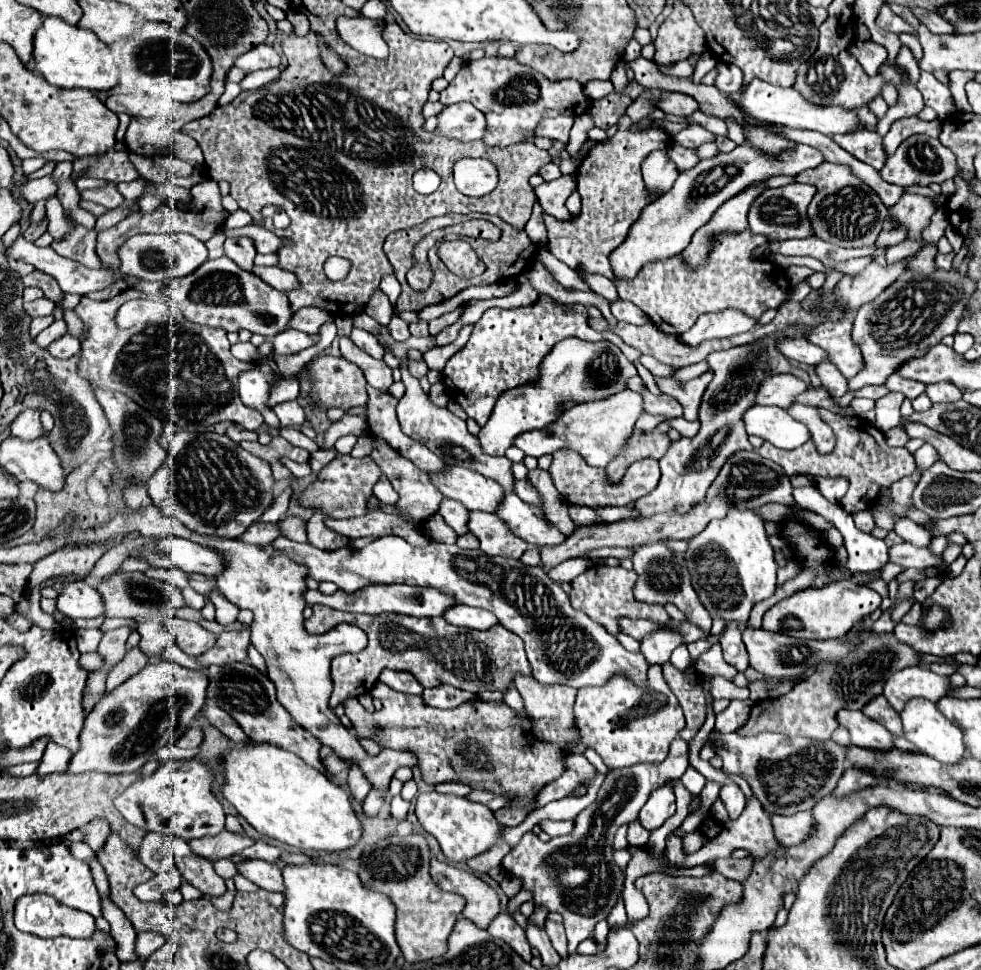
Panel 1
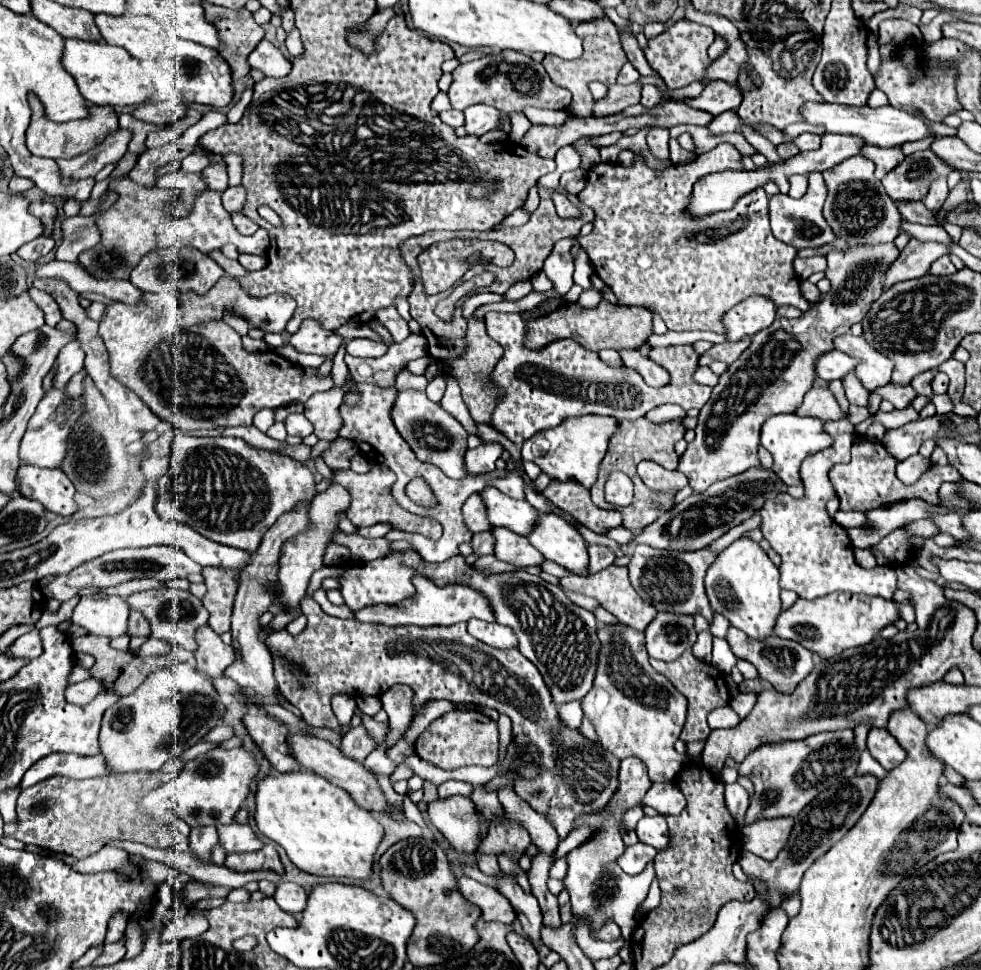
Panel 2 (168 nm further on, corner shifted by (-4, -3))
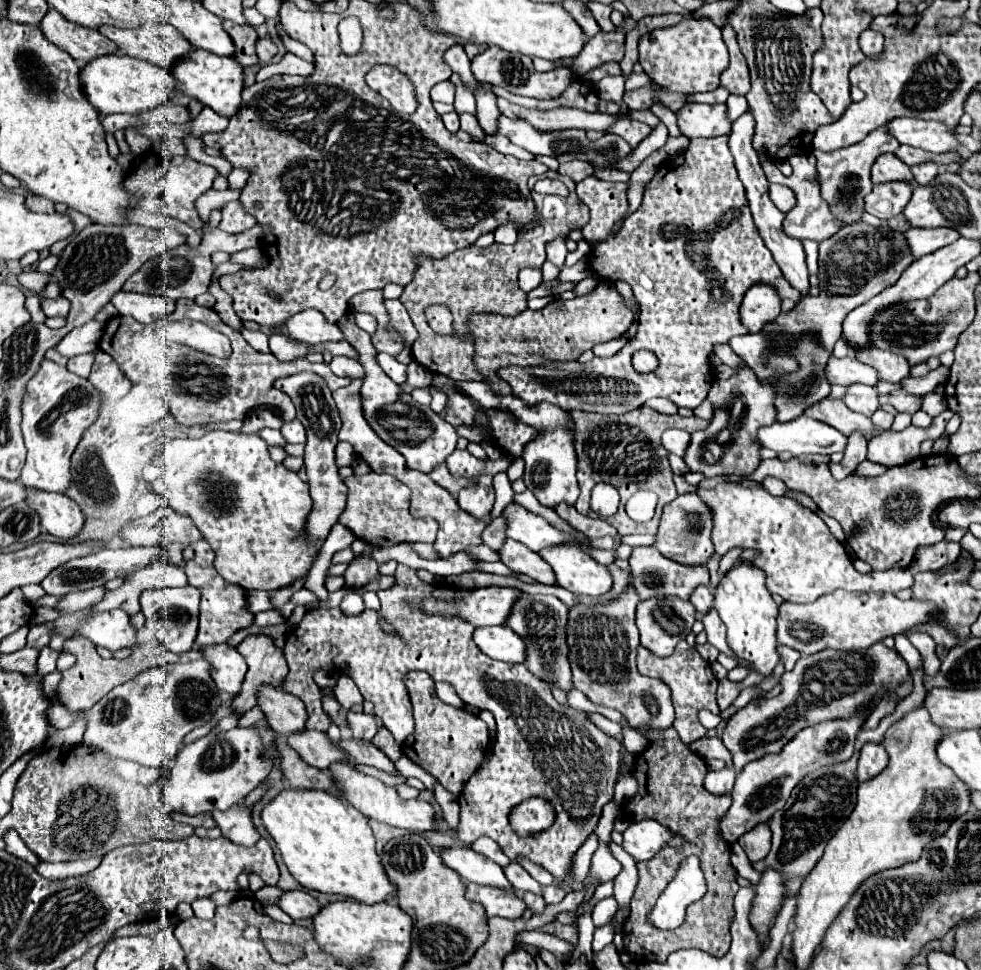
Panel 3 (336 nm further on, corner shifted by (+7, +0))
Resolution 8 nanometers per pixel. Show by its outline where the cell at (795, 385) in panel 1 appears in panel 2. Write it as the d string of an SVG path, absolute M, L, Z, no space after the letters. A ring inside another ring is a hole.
M812 385L812 389L804 395L802 405L796 409L798 415L808 415L808 417L818 417L818 419L842 419L846 413L838 407L834 395L826 387Z

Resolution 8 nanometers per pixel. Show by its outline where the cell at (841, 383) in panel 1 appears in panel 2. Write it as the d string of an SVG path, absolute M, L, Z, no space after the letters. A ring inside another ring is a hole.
M850 371L844 379L842 379L846 397L852 405L868 405L868 391L860 385L860 381L856 379L856 375Z

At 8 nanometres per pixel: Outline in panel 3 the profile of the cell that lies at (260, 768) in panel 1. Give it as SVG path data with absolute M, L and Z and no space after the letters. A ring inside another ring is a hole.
M283 790L261 812L293 878L317 892L337 894L361 904L385 902L395 886L387 878L367 818L341 796L321 790Z

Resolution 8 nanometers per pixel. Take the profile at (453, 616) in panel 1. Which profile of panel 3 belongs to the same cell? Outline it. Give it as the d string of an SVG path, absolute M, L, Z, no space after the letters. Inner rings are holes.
M491 626L491 628L477 628L473 634L473 640L477 640L477 646L481 652L485 652L493 660L511 662L511 664L523 664L525 662L525 642L519 634L515 634L509 628L503 626Z

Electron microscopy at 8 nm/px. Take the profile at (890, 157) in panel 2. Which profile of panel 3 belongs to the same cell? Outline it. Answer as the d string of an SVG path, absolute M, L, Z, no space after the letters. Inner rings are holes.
M883 154L881 158L877 158L877 162L873 164L873 170L871 170L871 180L873 180L873 184L903 180L911 186L917 186L909 166L901 164L901 160L895 154Z

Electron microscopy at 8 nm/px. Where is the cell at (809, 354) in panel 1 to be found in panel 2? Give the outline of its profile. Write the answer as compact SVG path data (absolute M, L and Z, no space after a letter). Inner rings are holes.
M830 351L830 353L822 353L816 361L816 375L826 379L826 381L834 381L834 379L842 379L848 371L852 371L856 367L856 361L852 361L852 357L848 357L846 353L840 351Z

